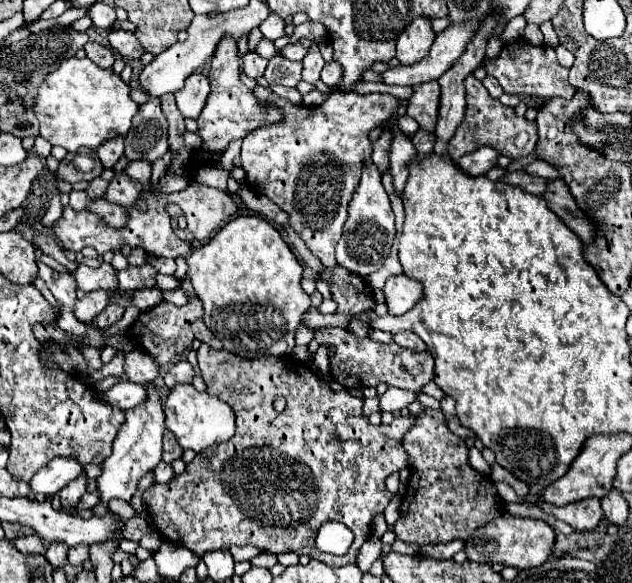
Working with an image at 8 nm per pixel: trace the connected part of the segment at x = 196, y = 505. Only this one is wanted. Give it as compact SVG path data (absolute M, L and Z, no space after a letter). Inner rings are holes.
M202 344L198 348L198 366L200 366L200 376L206 384L206 392L224 400L236 414L236 434L224 442L224 444L216 444L216 446L210 446L206 450L202 450L200 454L196 454L196 458L186 466L186 470L180 474L180 476L174 476L168 484L154 484L150 486L148 490L144 490L142 494L142 500L144 504L148 506L148 512L158 528L158 532L162 536L166 536L166 540L170 542L176 542L176 544L182 544L186 546L188 550L192 550L196 556L204 556L206 552L212 552L212 550L220 550L222 546L246 546L246 544L254 544L258 546L262 552L270 552L270 554L280 554L280 552L296 552L296 554L308 554L310 558L316 558L316 560L322 560L324 564L328 566L346 566L346 564L354 564L354 558L360 550L360 546L364 544L364 540L370 536L370 524L372 524L372 518L380 512L384 512L384 508L388 506L388 502L392 500L392 494L388 498L388 490L384 486L384 480L388 478L388 474L392 472L398 472L402 468L408 468L408 452L404 450L402 446L402 438L404 434L414 426L416 422L416 416L396 416L392 424L380 424L380 426L372 426L368 422L368 418L362 414L362 400L360 398L352 398L346 390L342 392L334 392L328 382L320 380L320 376L302 376L300 374L300 364L294 362L292 356L282 356L282 358L254 358L254 360L246 360L246 358L238 358L236 354L230 354L228 350L214 350L210 348L208 344ZM278 396L284 396L286 398L286 410L284 412L276 412L274 410L274 400ZM326 520L340 520L344 522L352 532L354 532L354 542L350 546L350 550L344 554L344 556L332 556L332 554L324 554L316 548L314 540L316 540L316 534L318 534L318 528L326 522Z

